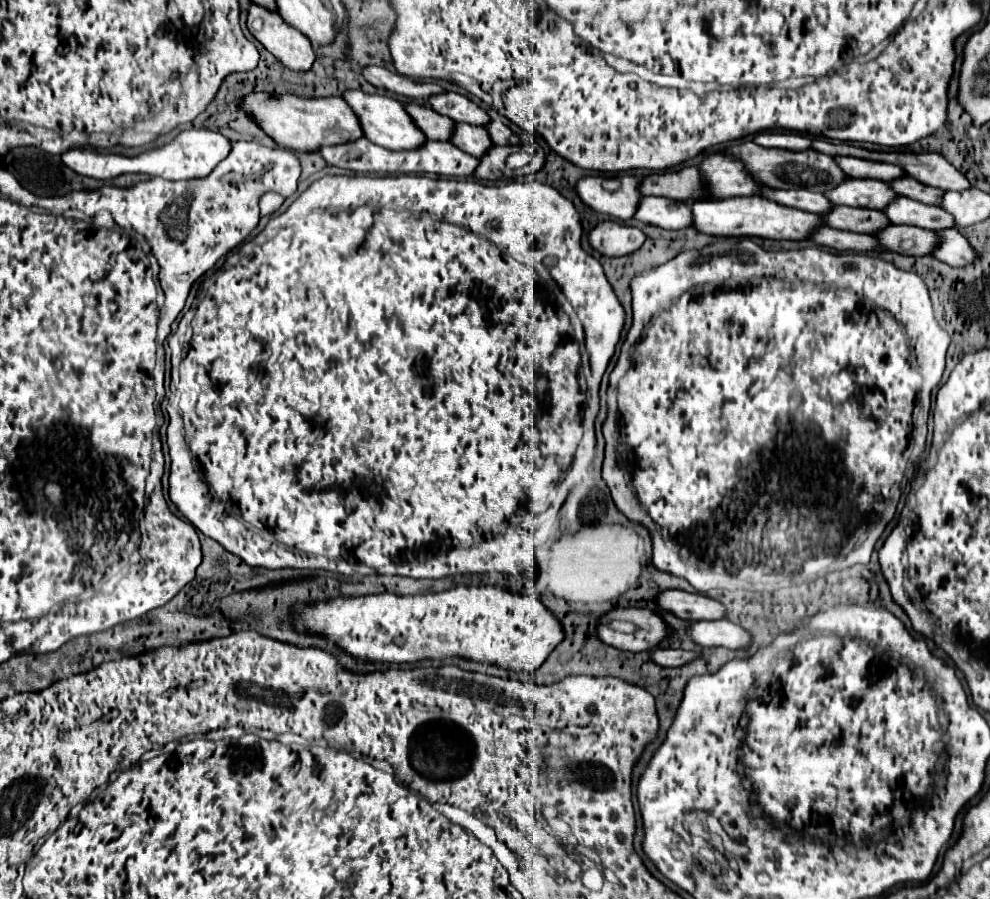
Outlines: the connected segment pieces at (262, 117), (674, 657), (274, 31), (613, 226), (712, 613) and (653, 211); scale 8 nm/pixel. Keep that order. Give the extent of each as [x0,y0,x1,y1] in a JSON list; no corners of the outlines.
[[240,93,362,151],[650,649,696,667],[248,1,316,71],[588,221,644,257],[656,589,724,621],[634,197,692,229]]

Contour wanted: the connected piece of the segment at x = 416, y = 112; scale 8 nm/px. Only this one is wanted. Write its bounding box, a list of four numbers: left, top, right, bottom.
[406,103,454,141]

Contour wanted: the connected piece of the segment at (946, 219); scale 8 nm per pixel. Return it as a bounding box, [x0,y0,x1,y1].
[882,197,954,231]

